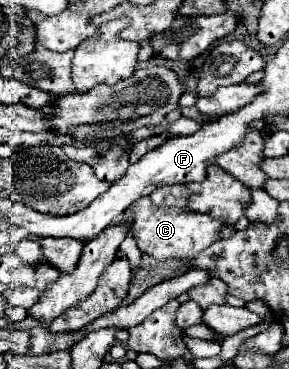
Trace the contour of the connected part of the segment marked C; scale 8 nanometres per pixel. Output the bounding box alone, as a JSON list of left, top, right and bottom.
[127,198,227,260]

